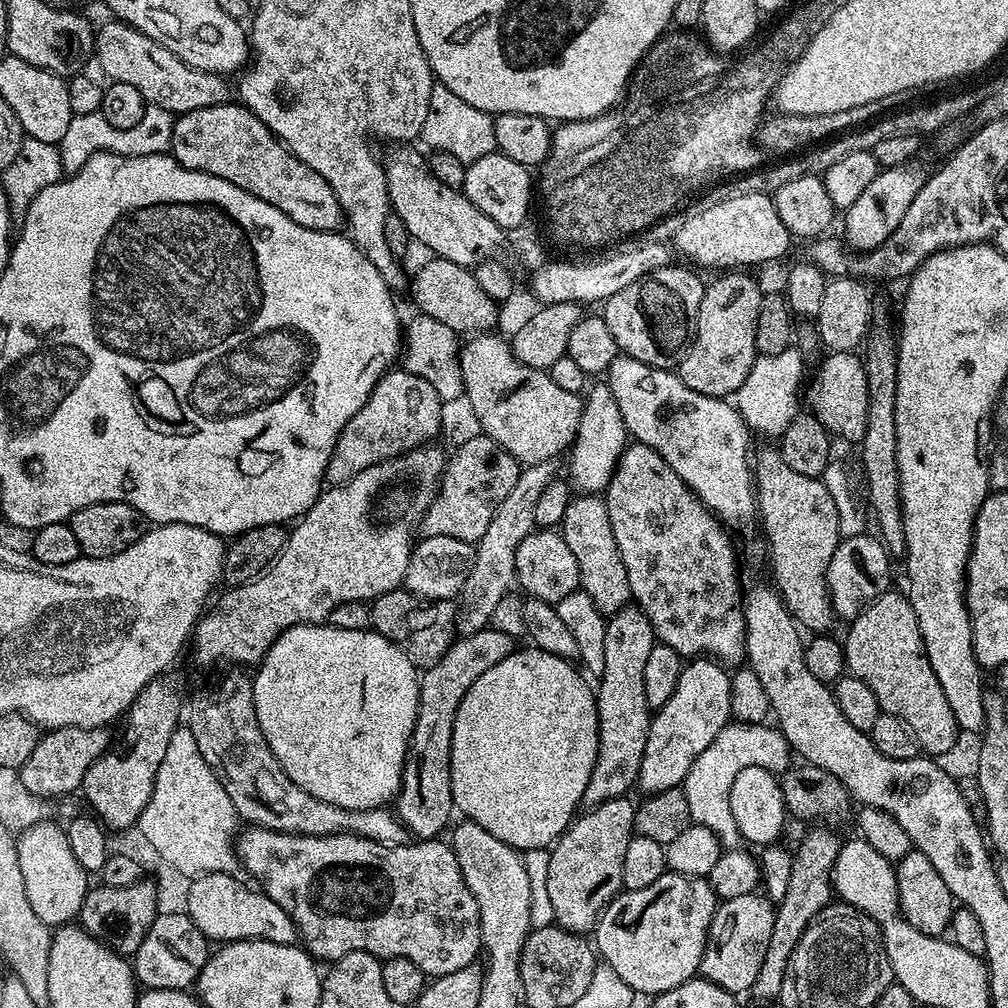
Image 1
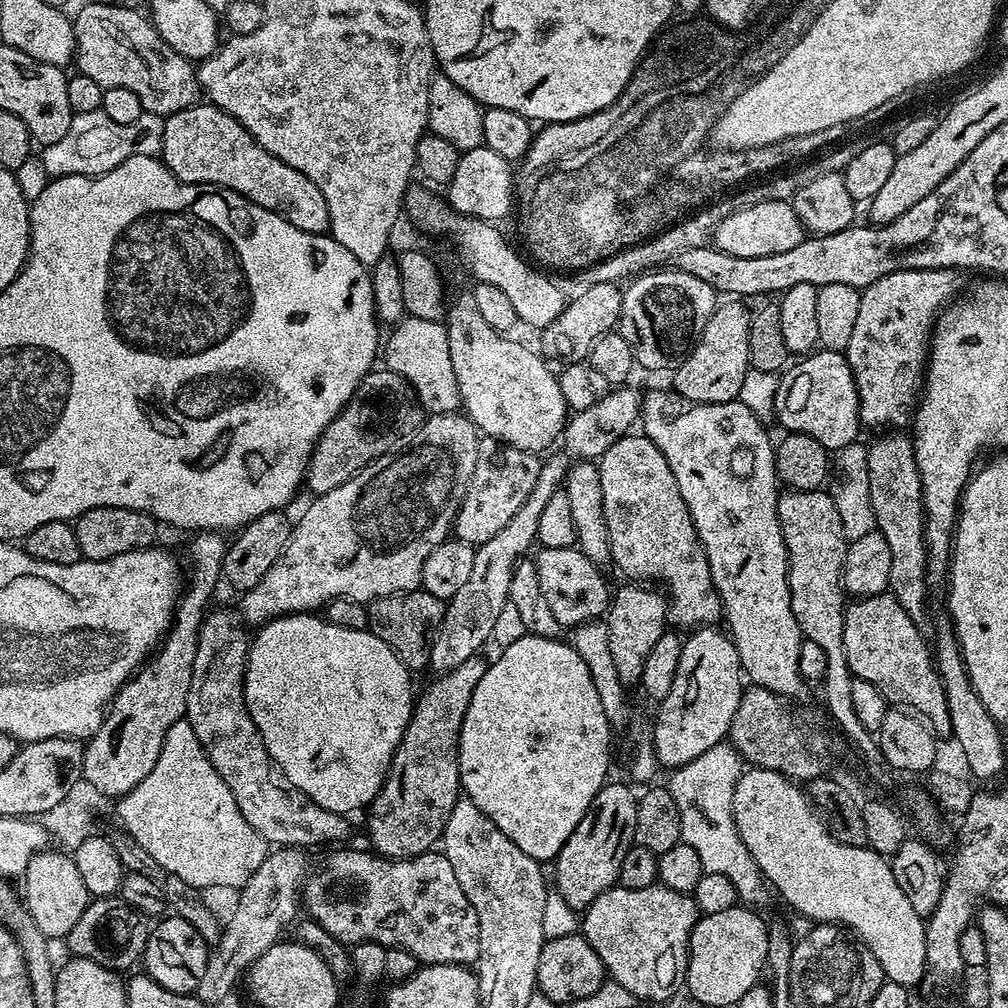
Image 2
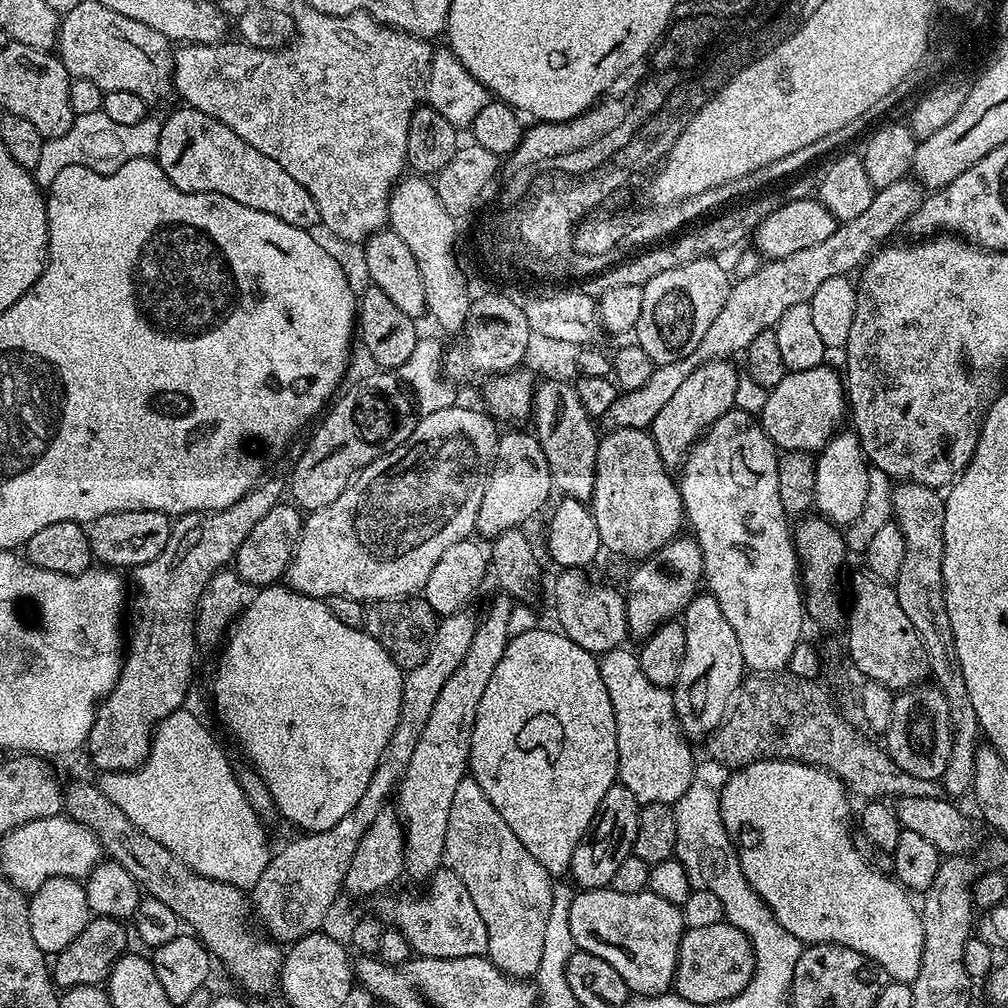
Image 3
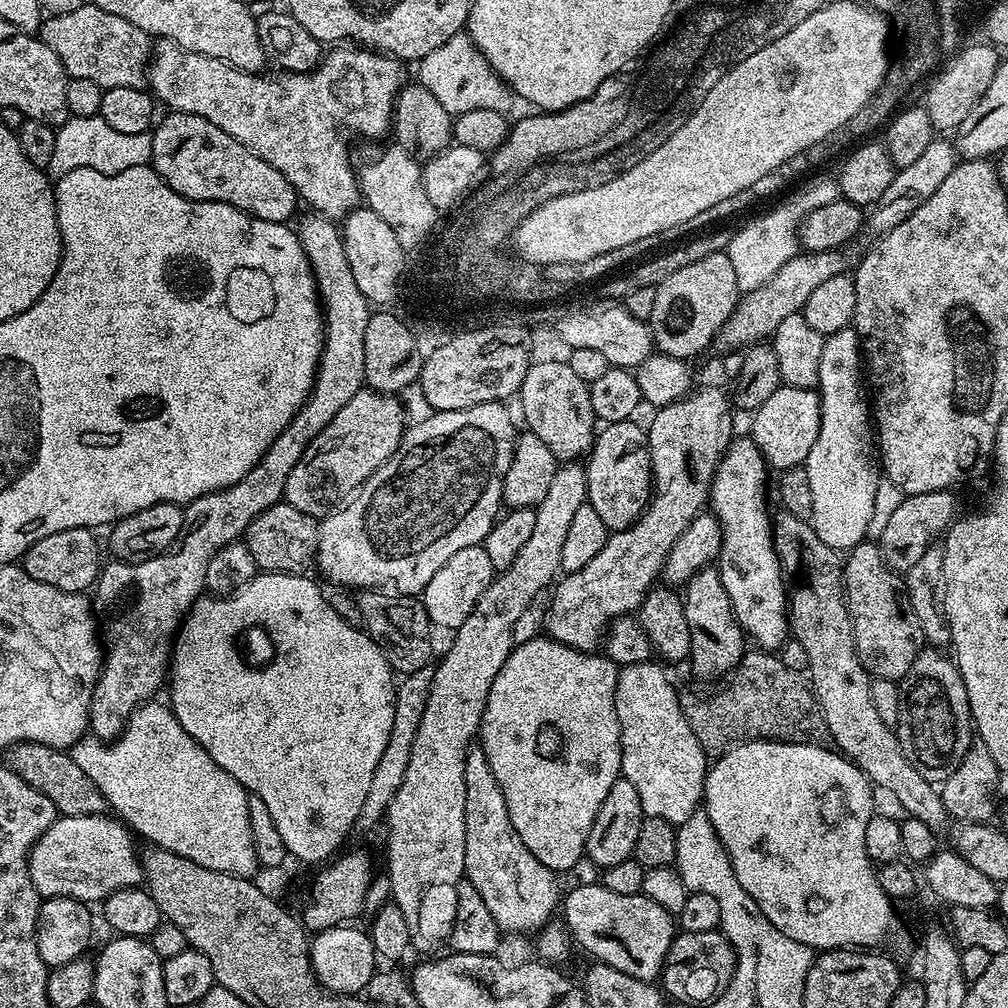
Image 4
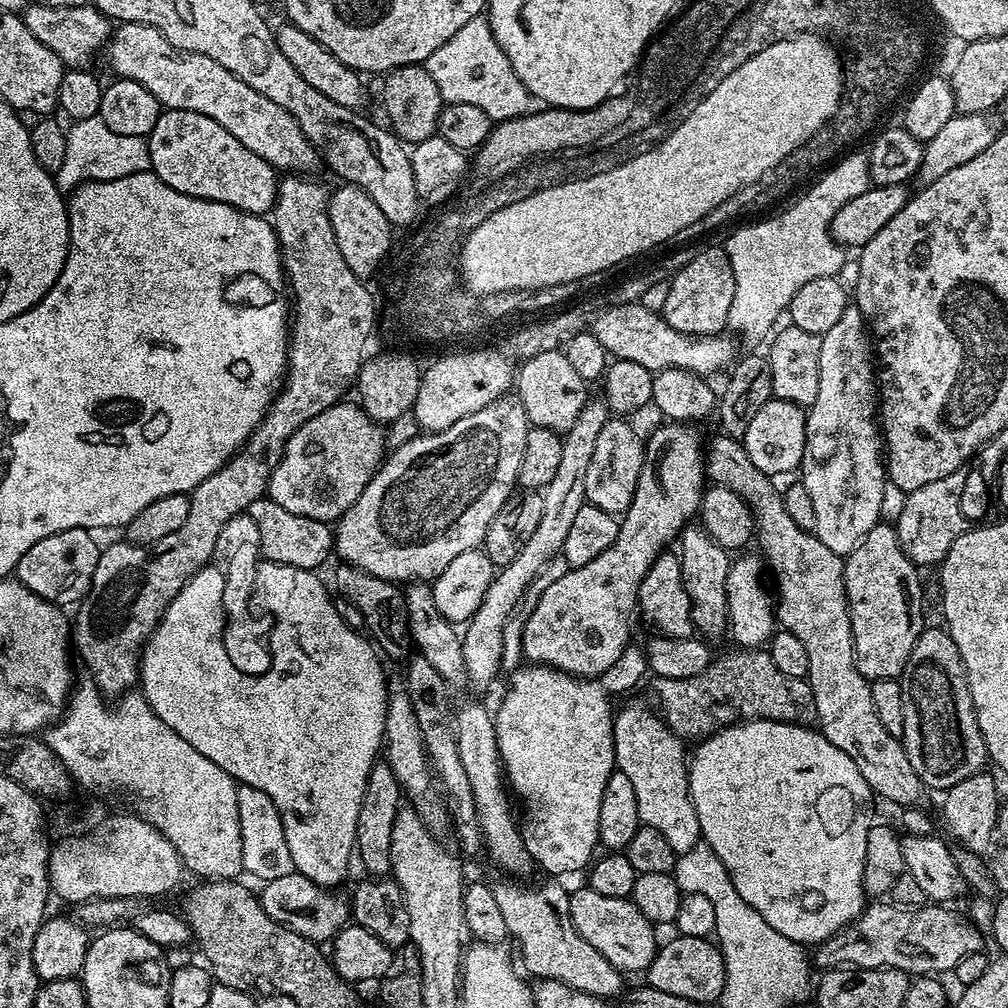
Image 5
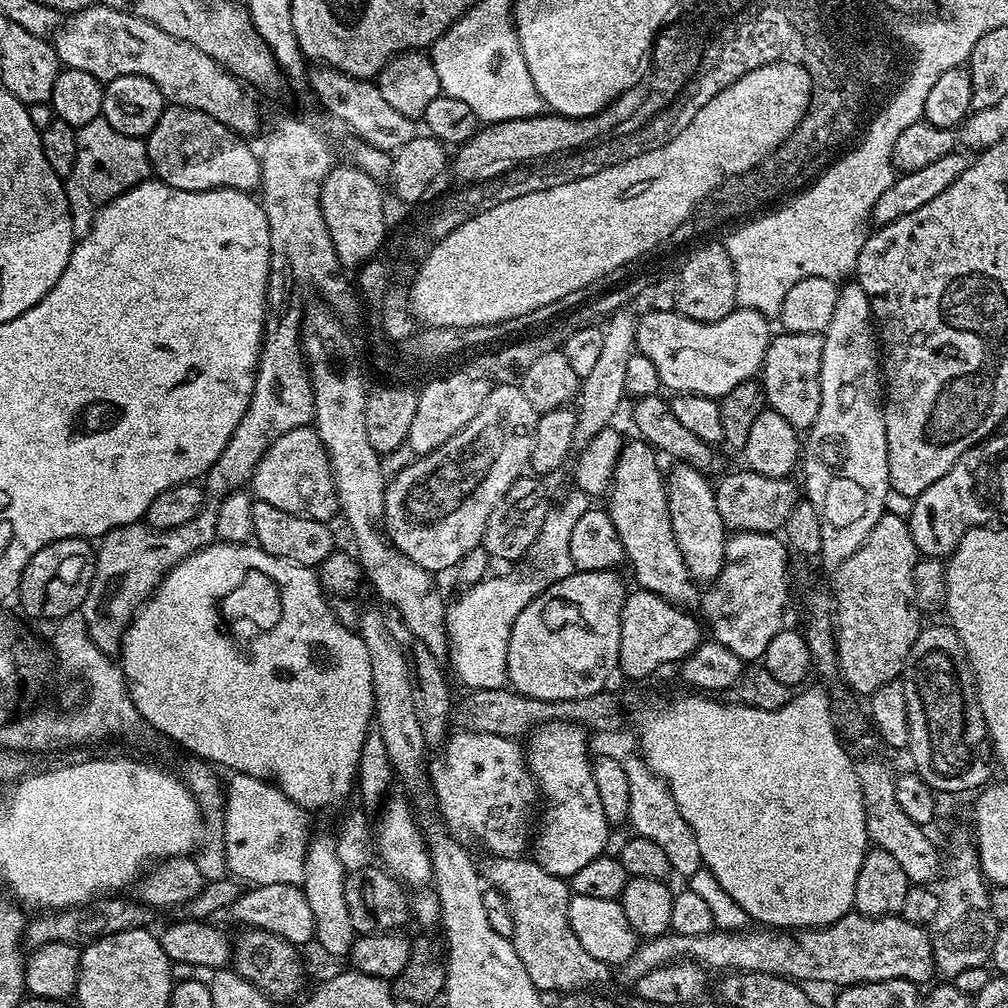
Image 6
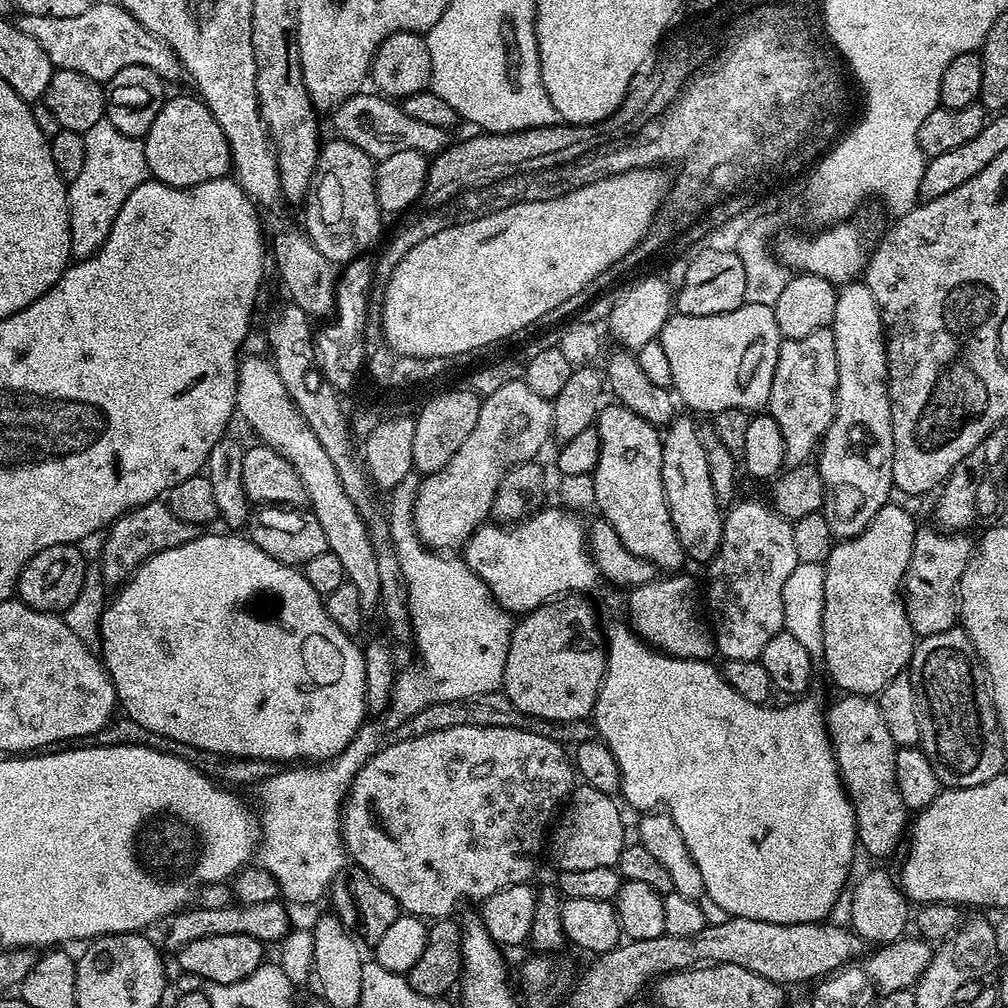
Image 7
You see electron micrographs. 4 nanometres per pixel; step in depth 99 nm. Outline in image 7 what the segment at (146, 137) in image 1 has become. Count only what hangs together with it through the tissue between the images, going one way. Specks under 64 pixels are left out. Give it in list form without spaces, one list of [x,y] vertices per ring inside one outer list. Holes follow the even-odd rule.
[[[107,118],[90,126],[83,137],[86,162],[78,178],[67,185],[72,255],[76,260],[85,260],[102,247],[126,198],[130,198],[130,194],[134,194],[134,190],[138,190],[138,186],[142,186],[150,176],[143,143],[137,137],[122,134],[122,130],[114,130]]]

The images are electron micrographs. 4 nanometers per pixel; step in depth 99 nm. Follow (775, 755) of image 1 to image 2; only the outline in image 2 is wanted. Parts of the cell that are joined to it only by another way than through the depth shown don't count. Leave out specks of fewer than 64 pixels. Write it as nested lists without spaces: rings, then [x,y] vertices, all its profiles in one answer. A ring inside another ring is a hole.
[[[721,742],[710,746],[706,754],[698,754],[694,762],[686,762],[675,769],[669,775],[672,777],[666,781],[666,787],[678,806],[681,841],[698,850],[704,871],[722,874],[722,878],[730,878],[730,882],[734,882],[737,897],[745,905],[760,906],[756,904],[762,903],[767,898],[768,892],[770,896],[770,888],[760,875],[750,850],[746,850],[746,842],[742,842],[738,834],[732,809],[734,790],[744,771],[746,771],[744,757],[732,747],[731,743]]]

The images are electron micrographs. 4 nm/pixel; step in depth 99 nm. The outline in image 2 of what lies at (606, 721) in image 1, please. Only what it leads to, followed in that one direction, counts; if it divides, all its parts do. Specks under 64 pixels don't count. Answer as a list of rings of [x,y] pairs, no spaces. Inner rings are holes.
[[[624,582],[624,585],[617,592],[615,589],[610,596],[610,603],[606,613],[606,623],[610,634],[610,654],[614,657],[614,670],[618,670],[618,674],[625,686],[635,685],[639,681],[642,666],[646,666],[646,658],[650,655],[650,650],[654,650],[654,642],[658,642],[658,638],[664,636],[670,624],[668,601],[665,593],[660,590],[655,592],[652,588],[655,587],[645,586],[640,582]]]

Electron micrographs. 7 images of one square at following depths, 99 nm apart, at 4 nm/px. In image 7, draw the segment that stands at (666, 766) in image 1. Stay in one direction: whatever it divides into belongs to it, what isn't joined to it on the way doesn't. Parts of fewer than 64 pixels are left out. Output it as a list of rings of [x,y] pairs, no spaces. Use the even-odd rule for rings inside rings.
[[[677,415],[663,433],[662,486],[666,490],[666,506],[670,506],[670,522],[674,522],[685,557],[689,561],[708,562],[720,551],[724,516],[710,482],[710,462],[706,462],[706,450],[700,441],[698,424],[691,420],[691,415],[688,416]]]

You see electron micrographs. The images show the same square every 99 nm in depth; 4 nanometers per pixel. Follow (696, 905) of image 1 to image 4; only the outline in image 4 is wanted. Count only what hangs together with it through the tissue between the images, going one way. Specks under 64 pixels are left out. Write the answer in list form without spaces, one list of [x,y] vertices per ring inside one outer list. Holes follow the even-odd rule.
[[[603,883],[580,884],[567,889],[562,900],[562,917],[571,939],[576,940],[601,964],[614,966],[639,980],[655,981],[664,971],[664,959],[678,934],[673,913],[662,910],[643,894],[627,896],[606,890]]]

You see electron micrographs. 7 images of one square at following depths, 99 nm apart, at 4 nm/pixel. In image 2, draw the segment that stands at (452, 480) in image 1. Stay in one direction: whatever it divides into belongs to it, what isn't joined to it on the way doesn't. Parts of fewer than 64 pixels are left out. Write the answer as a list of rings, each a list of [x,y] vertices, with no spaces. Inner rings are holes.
[[[491,438],[481,439],[472,483],[468,485],[468,493],[464,495],[464,501],[456,515],[455,539],[473,546],[490,541],[526,502],[538,479],[541,463],[541,457],[535,452],[518,450]]]

